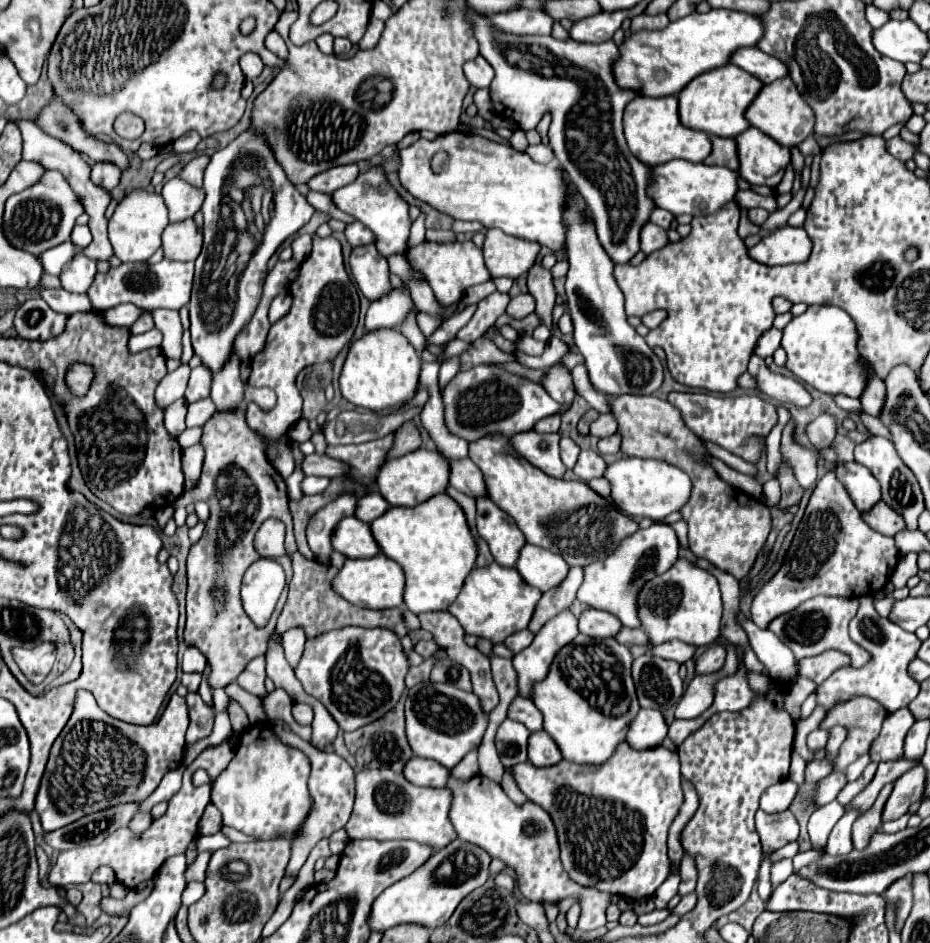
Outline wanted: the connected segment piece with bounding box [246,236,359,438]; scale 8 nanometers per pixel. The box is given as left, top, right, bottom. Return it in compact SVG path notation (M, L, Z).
M313 236L313 252L301 264L299 276L289 286L289 292L293 296L291 310L271 326L267 346L253 358L247 380L247 384L253 388L267 386L277 394L277 406L270 411L263 411L253 402L247 407L249 426L267 438L287 434L287 430L301 418L301 394L295 386L297 374L305 366L335 360L341 348L351 342L359 322L357 288L345 272L341 244L333 236Z

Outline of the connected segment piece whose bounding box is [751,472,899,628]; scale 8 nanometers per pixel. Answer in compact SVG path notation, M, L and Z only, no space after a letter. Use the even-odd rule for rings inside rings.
M827 472L819 478L809 498L781 568L755 594L751 604L751 620L759 628L767 628L771 620L795 610L813 596L875 596L889 582L897 562L899 550L895 540L869 528L843 484L833 472Z

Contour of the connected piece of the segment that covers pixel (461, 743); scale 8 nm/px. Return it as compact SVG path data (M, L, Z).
M419 684L413 686L405 700L407 738L415 756L433 758L439 764L453 768L471 750L479 748L487 730L487 712L473 692L463 692L451 684Z

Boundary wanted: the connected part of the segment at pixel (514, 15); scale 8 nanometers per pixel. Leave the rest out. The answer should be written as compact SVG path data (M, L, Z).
M517 8L511 12L493 14L491 24L501 32L509 32L509 34L517 34L517 36L527 36L527 34L549 36L555 20L543 10Z

